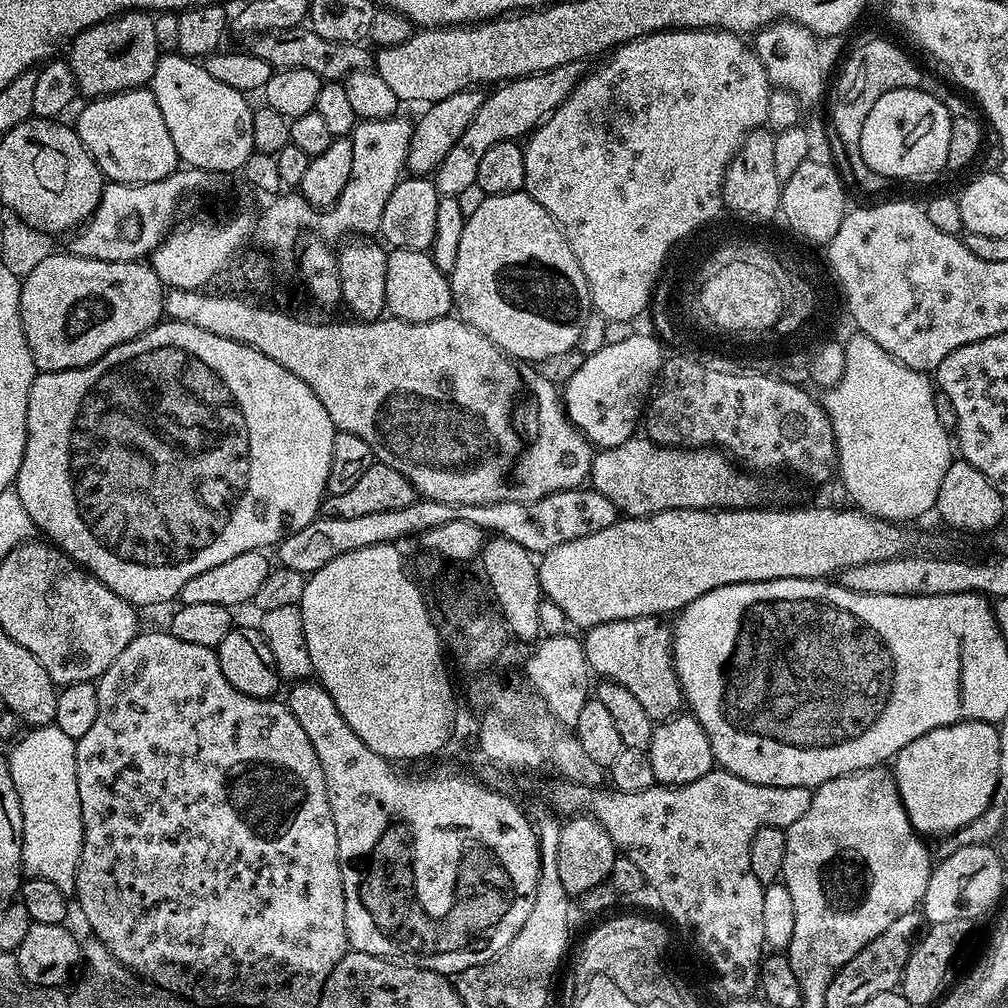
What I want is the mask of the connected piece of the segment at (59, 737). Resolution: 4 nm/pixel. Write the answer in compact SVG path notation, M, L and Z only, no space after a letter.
M55 722L25 732L28 733L22 740L17 739L12 752L7 753L10 774L14 778L14 790L18 790L22 806L22 872L28 878L46 878L46 882L54 882L58 890L72 894L76 890L76 871L84 845L82 806L78 798L76 741L70 738L70 734L65 734Z

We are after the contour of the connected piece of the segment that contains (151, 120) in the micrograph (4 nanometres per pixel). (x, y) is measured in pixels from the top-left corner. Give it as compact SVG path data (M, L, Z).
M151 87L131 88L129 92L92 98L85 104L88 105L77 114L74 127L82 146L86 146L100 167L100 173L109 181L118 184L145 184L158 182L177 171L178 157L174 150L174 138L170 138L170 130L166 130L166 121L162 119L162 110L158 110L158 102L154 102Z

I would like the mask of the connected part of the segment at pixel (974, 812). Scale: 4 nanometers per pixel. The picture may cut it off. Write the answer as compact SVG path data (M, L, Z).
M960 720L950 727L936 727L904 746L894 757L892 773L912 828L926 838L942 838L965 828L974 818L980 817L991 804L999 784L1000 764L999 729L997 725L981 720Z

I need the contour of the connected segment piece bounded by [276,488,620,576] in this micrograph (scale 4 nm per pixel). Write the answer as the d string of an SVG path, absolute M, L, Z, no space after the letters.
M593 488L568 489L543 496L534 503L498 502L488 504L438 503L417 499L402 510L375 511L361 517L318 516L302 530L285 536L277 545L279 565L311 575L334 558L370 545L393 543L404 536L418 536L426 529L454 520L473 522L485 532L501 535L517 542L533 554L549 552L562 542L577 541L604 530L619 517L619 509L605 495Z

